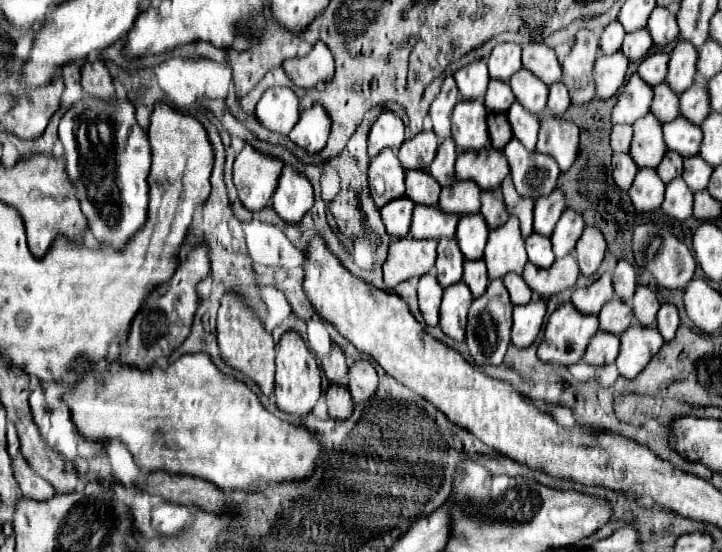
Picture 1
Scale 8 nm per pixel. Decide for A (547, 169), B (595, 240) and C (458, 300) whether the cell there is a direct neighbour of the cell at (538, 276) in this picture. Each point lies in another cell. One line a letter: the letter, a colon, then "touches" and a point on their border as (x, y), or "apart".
A: apart
B: touches (577, 263)
C: apart

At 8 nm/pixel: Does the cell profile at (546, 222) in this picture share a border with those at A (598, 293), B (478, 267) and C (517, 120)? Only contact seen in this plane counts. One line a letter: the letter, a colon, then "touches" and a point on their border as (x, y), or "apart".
A: apart
B: apart
C: apart

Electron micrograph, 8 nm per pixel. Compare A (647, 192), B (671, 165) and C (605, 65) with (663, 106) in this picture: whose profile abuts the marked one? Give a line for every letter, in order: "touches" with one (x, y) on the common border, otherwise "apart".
A: apart
B: apart
C: apart

